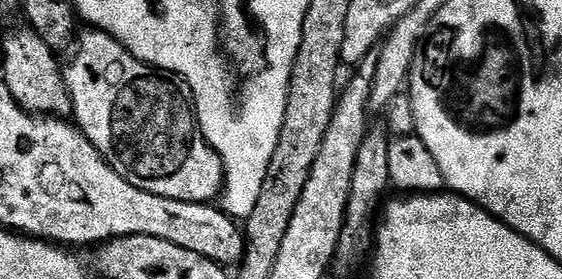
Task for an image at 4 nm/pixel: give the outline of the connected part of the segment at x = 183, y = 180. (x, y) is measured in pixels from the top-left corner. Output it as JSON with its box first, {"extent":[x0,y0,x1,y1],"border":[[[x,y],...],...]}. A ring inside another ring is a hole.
{"extent":[64,30,225,204],"border":[[[85,30],[80,33],[79,47],[72,53],[73,61],[67,64],[64,69],[65,85],[69,91],[69,97],[73,103],[73,115],[76,127],[81,129],[81,133],[92,142],[99,150],[102,158],[112,166],[131,186],[139,186],[139,190],[147,190],[156,196],[163,198],[175,198],[179,202],[195,202],[196,204],[207,204],[216,201],[220,197],[225,186],[225,164],[221,156],[214,148],[205,141],[205,135],[201,133],[201,123],[197,120],[197,103],[193,100],[193,88],[182,76],[174,76],[171,72],[157,71],[144,64],[142,60],[137,60],[130,54],[122,44],[111,34],[100,30]]]}

